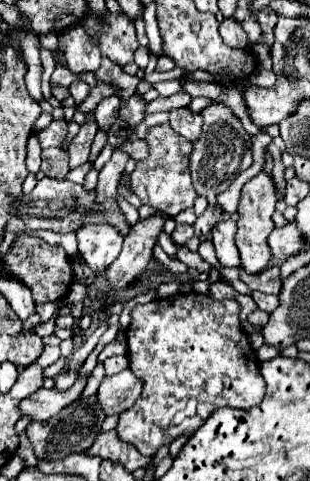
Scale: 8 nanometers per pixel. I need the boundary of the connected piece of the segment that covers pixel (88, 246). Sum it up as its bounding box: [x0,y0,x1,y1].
[77,223,123,271]

